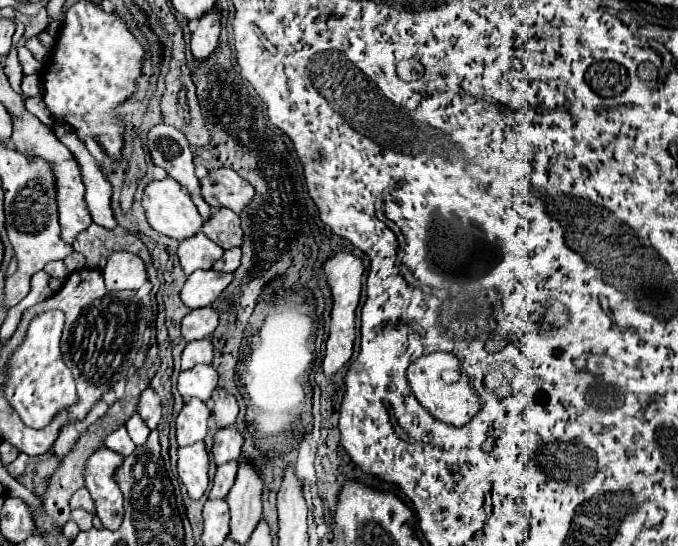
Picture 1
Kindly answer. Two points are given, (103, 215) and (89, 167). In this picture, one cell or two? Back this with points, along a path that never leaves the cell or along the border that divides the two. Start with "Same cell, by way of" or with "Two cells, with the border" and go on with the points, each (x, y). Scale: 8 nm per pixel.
Same cell, by way of (94, 191)

